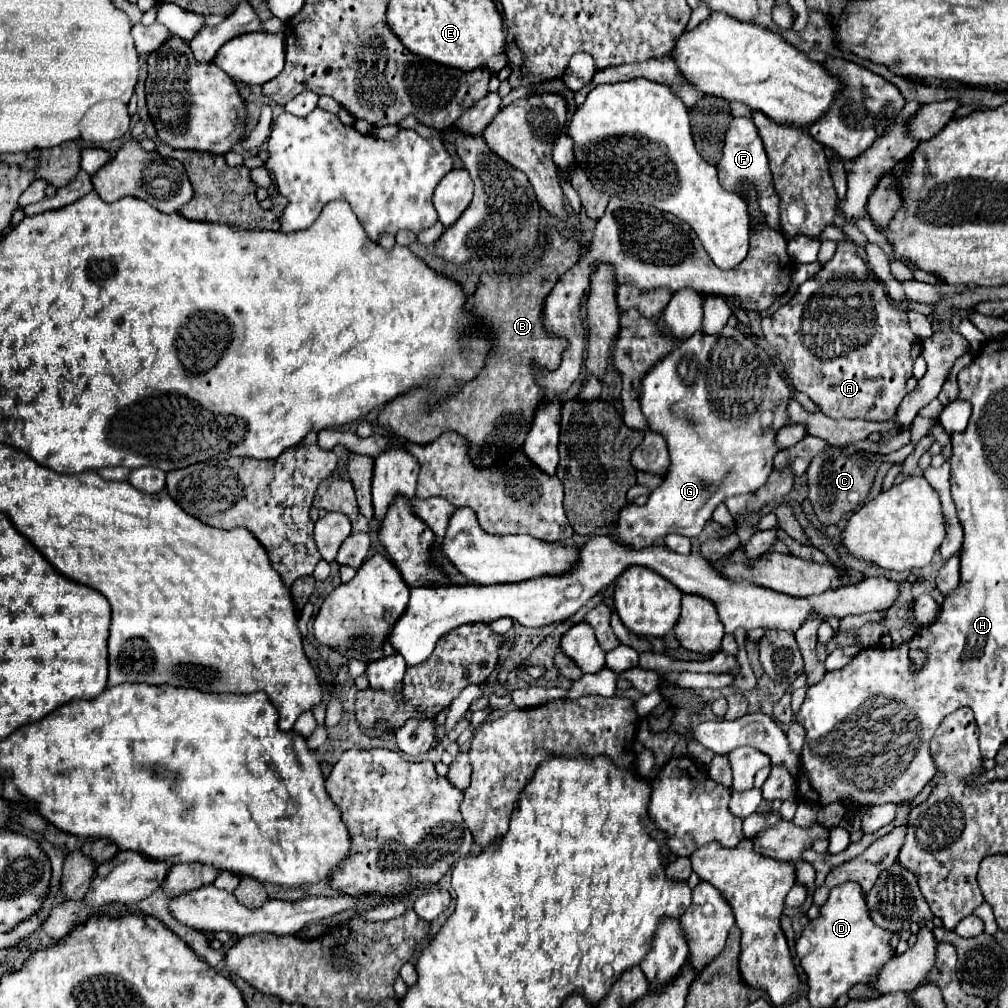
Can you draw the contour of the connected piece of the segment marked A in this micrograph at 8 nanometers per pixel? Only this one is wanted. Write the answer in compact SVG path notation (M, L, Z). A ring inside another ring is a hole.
M849 237L837 243L835 257L823 269L799 285L795 297L761 321L763 335L777 351L789 383L805 393L831 419L887 421L895 417L905 397L905 383L913 375L913 361L921 353L921 341L907 325L907 313L887 301L885 285L875 279L857 255L857 243Z

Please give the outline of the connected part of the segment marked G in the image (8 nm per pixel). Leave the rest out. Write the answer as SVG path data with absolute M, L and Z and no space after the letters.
M725 325L719 335L695 333L685 339L679 349L647 373L641 385L641 411L647 417L649 427L661 433L667 441L671 457L669 473L643 507L631 503L619 511L615 531L611 533L611 537L615 537L613 541L631 549L645 549L659 543L661 537L669 533L695 537L711 519L713 509L727 497L755 493L763 487L773 469L773 457L781 451L775 437L777 431L789 423L789 399L791 389L781 377L777 365L741 329Z

